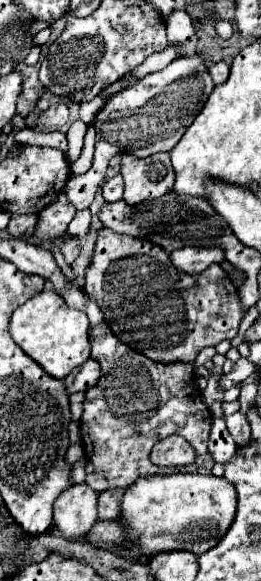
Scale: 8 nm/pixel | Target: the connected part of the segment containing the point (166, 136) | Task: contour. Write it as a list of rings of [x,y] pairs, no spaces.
[[[194,56],[194,58],[176,58],[164,70],[152,72],[136,80],[122,92],[118,92],[120,102],[118,100],[114,102],[112,98],[96,114],[94,162],[88,172],[72,176],[72,180],[68,180],[66,194],[70,202],[74,202],[78,210],[90,208],[96,190],[106,178],[106,170],[112,156],[124,152],[132,152],[138,156],[150,156],[154,152],[170,152],[178,144],[182,134],[188,130],[188,126],[194,122],[194,116],[198,116],[198,112],[206,104],[206,98],[210,96],[212,88],[214,82],[208,74],[208,68],[204,66],[204,60],[200,56]]]

